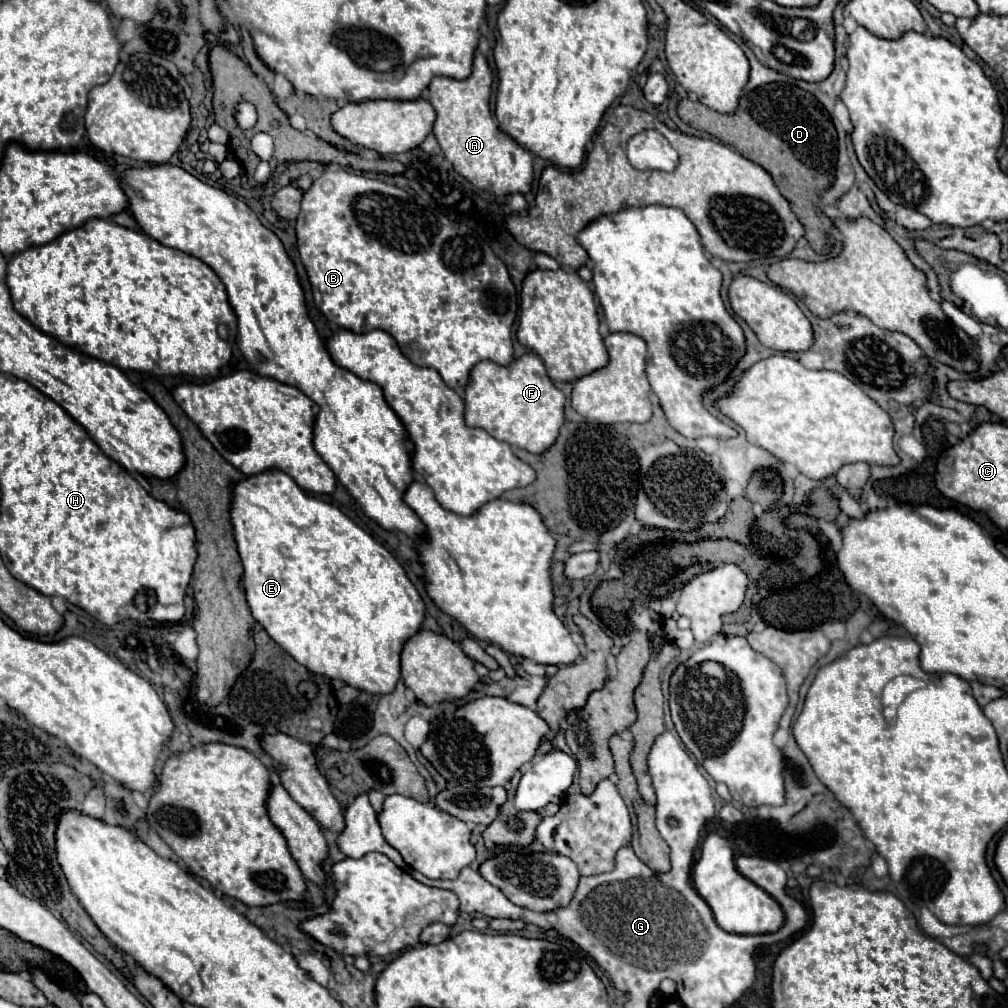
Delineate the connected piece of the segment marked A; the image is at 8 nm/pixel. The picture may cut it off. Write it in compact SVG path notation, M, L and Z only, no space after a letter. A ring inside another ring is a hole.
M480 51L474 53L474 69L470 77L462 81L434 77L428 85L428 99L436 109L434 135L452 167L478 189L490 191L494 195L528 193L534 175L532 155L512 137L502 133L498 123L494 123L490 113L490 91L492 69Z

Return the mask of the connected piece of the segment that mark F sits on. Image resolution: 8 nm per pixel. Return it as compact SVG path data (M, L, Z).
M534 353L522 355L506 367L480 361L472 367L464 387L466 425L484 429L494 439L530 453L542 453L556 441L558 429L564 423L564 403L564 393L552 385L542 359Z

